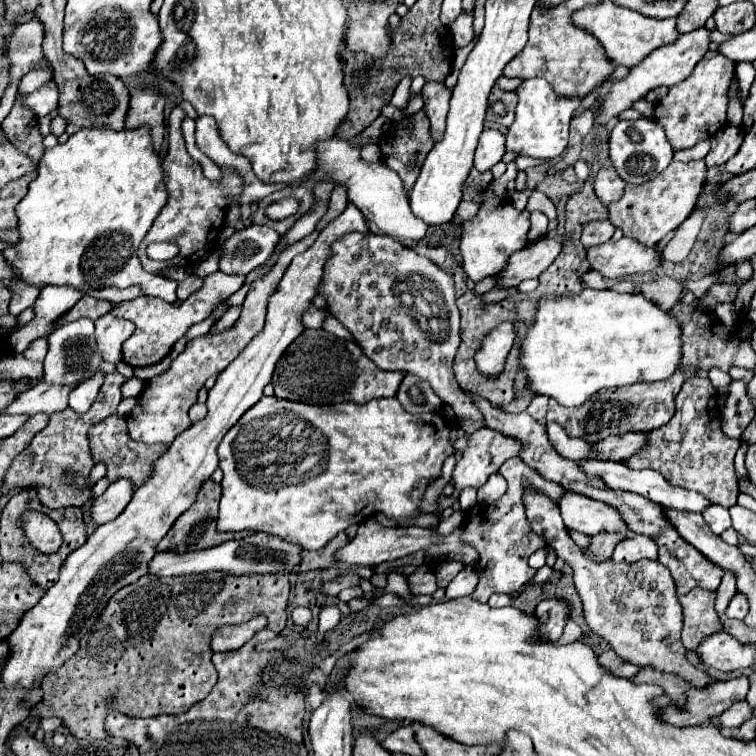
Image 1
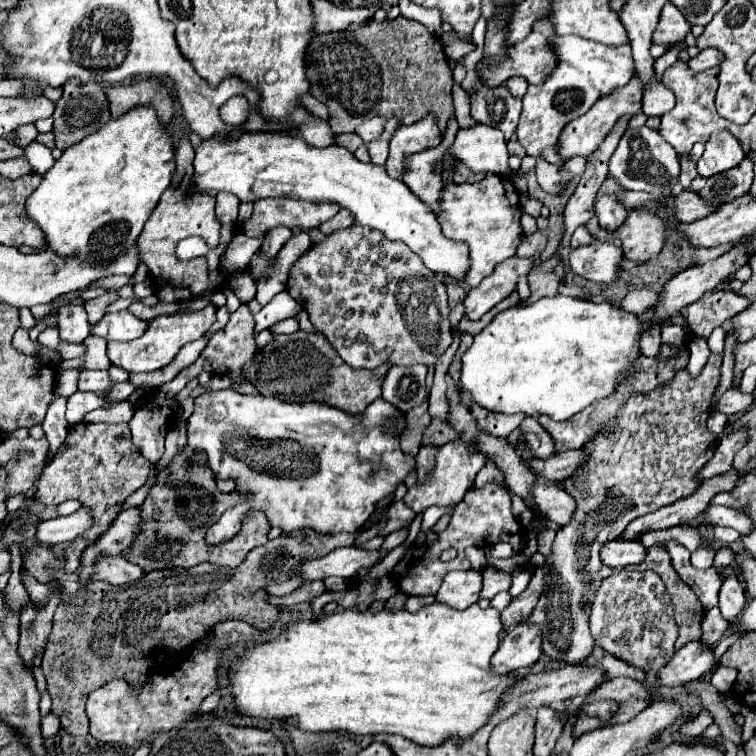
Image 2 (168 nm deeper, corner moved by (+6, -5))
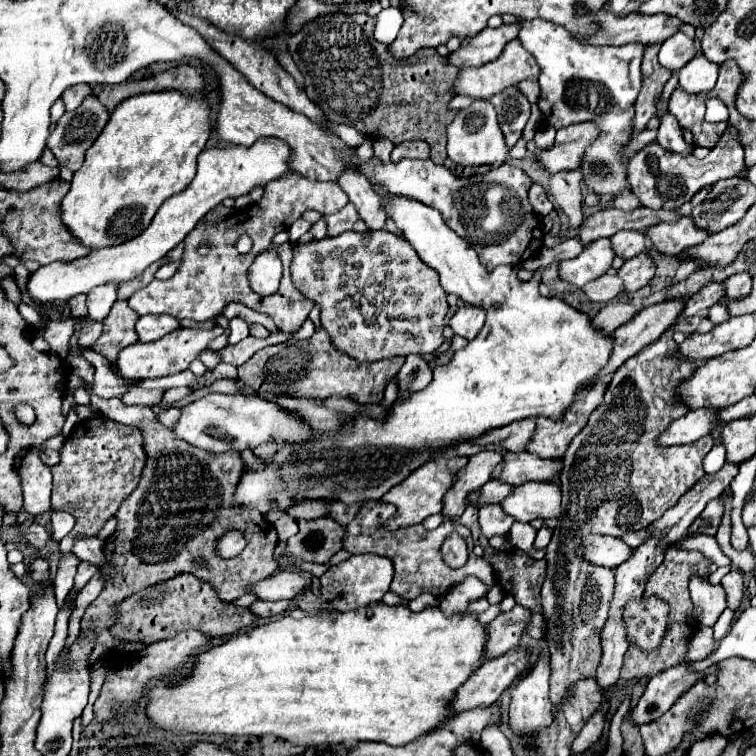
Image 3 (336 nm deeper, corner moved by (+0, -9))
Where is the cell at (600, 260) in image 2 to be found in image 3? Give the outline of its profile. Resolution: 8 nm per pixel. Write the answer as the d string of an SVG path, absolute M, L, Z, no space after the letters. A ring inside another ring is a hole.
M600 238L588 246L584 246L582 254L572 260L560 262L560 278L572 282L574 286L582 288L586 282L592 282L606 274L612 266L614 250L610 238Z

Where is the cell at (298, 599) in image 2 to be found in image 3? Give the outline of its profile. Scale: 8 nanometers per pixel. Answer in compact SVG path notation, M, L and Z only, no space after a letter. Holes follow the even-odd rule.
M276 600L276 602L254 602L250 606L250 610L254 614L260 614L260 616L278 616L278 614L286 614L288 612L288 606L290 606L290 600Z

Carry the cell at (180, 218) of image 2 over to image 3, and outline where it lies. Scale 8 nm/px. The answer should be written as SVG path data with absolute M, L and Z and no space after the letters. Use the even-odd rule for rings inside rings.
M290 172L284 178L270 182L264 188L264 196L260 198L260 202L256 202L252 208L240 210L224 222L200 220L196 224L196 228L184 238L182 264L176 270L176 274L168 280L152 280L146 288L134 292L128 298L128 306L140 316L142 314L170 314L174 318L192 318L196 322L204 322L214 316L220 316L222 308L228 302L242 302L256 312L268 314L282 332L296 332L304 324L304 320L308 318L308 312L314 308L314 304L310 300L306 300L294 288L294 284L290 280L290 262L292 262L292 254L294 254L292 244L278 246L278 256L284 266L278 294L262 298L252 292L250 280L248 280L250 264L254 262L254 258L260 252L270 250L270 246L272 246L270 240L276 234L276 228L284 230L284 224L282 224L284 220L292 220L294 214L298 220L306 210L316 210L323 216L336 214L346 204L348 204L348 196L344 194L344 190L340 190L340 186L336 186L336 182L318 182L318 180L312 182L300 174ZM242 234L252 234L254 244L252 244L252 252L248 252L248 254L240 254L236 250L236 240ZM208 240L212 244L210 254L198 256L196 254L198 244L208 242Z

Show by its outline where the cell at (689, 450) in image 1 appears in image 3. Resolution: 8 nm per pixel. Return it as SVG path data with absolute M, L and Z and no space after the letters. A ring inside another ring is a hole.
M666 330L656 342L640 350L628 362L624 362L604 396L604 402L592 412L586 428L574 438L572 446L564 456L564 470L560 474L562 488L562 516L558 518L558 526L552 534L550 544L546 546L546 562L548 574L542 584L542 616L546 624L544 640L550 650L550 698L552 698L552 714L560 708L560 702L568 698L570 688L576 680L596 678L596 666L602 658L600 634L608 620L610 602L614 596L614 572L596 564L586 562L580 554L580 538L584 534L604 534L604 536L622 536L624 532L648 528L656 518L676 506L680 496L694 486L702 476L702 460L714 446L712 436L702 436L692 444L678 446L660 446L658 438L680 416L688 414L688 406L676 396L678 384L686 382L694 370L700 366L696 360L682 360L678 354L678 344L672 340L674 330Z

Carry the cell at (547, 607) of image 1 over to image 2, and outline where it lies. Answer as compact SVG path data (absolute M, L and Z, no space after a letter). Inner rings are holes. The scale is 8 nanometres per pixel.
M526 622L508 630L494 652L490 666L496 674L514 674L520 668L532 666L542 654L542 638L538 634L538 626L530 626Z

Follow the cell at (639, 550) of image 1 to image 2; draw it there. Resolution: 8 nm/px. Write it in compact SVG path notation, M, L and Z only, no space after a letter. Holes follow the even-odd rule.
M612 540L600 548L600 558L606 566L638 564L646 556L646 548L638 540Z

